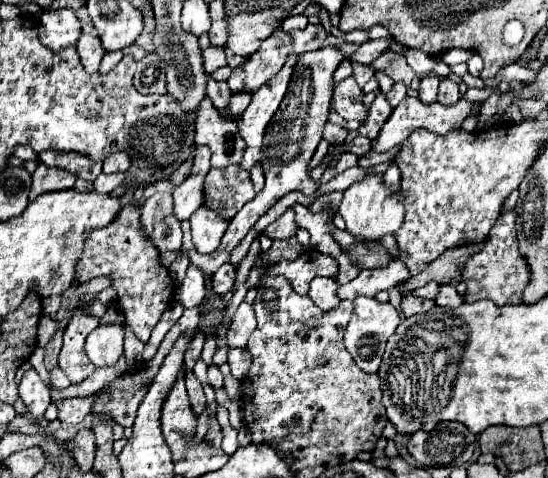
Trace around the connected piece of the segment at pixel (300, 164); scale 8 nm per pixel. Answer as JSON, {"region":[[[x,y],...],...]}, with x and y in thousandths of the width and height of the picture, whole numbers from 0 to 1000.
{"region":[[[586,100],[578,109],[560,109],[549,117],[546,134],[538,138],[538,151],[531,159],[531,176],[524,188],[524,201],[516,205],[509,230],[502,234],[502,243],[495,247],[487,272],[484,272],[484,289],[480,289],[480,314],[476,314],[476,347],[484,360],[484,393],[458,418],[451,423],[436,448],[422,460],[400,523],[392,523],[389,531],[363,531],[352,523],[352,506],[349,506],[349,490],[345,490],[345,460],[330,464],[330,481],[334,481],[334,523],[345,527],[349,552],[359,556],[370,573],[389,573],[400,556],[418,548],[422,527],[436,515],[436,506],[451,494],[451,485],[462,477],[462,469],[527,397],[549,397],[553,406],[564,406],[571,418],[580,412],[578,402],[584,389],[597,383],[619,362],[631,354],[653,345],[653,326],[644,320],[630,318],[611,351],[599,351],[582,377],[582,381],[568,381],[564,377],[564,335],[575,322],[586,289],[589,289],[589,268],[597,259],[597,238],[600,238],[600,218],[604,218],[604,201],[608,201],[608,151],[619,138],[619,130],[626,126],[622,109],[615,100]]]}

